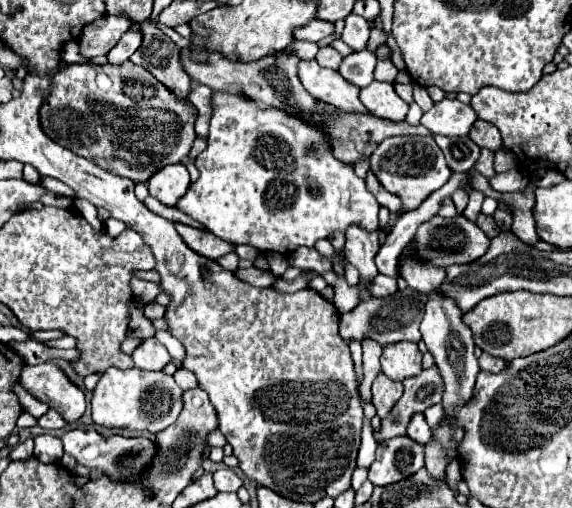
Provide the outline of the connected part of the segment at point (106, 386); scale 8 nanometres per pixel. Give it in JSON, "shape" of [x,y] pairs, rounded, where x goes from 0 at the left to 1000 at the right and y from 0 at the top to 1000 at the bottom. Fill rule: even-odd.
{"shape":[[[189,724],[175,752],[164,764],[164,780],[161,780],[161,827],[164,835],[185,839],[185,843],[224,843],[224,846],[255,846],[262,854],[273,854],[287,843],[294,843],[315,815],[318,807],[318,768],[308,760],[301,740],[290,740],[287,732],[255,732],[245,724],[224,724],[224,728],[210,728],[210,724]],[[294,776],[297,780],[297,799],[287,803],[283,799],[283,783]]]}

